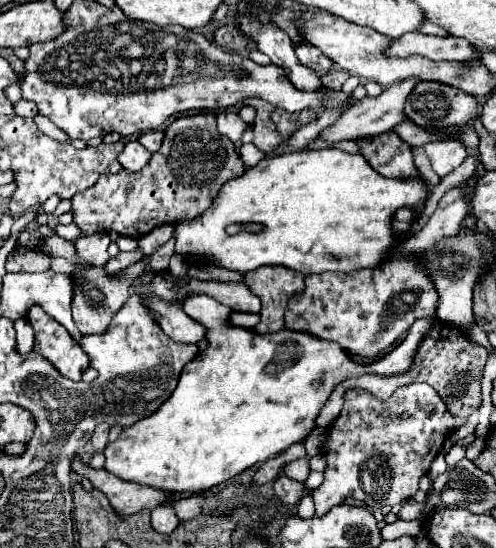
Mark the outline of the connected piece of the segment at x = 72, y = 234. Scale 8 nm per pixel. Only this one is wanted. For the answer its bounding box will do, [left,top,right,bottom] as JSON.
[55,223,80,240]

